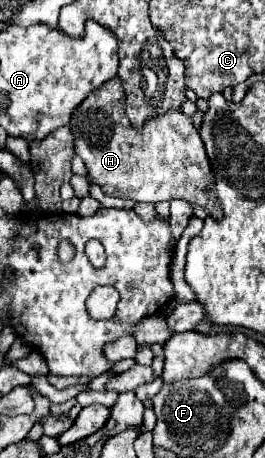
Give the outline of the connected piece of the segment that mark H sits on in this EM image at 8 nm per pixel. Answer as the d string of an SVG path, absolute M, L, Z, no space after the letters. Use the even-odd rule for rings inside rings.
M114 76L90 92L70 118L76 154L84 160L90 178L108 196L132 198L136 202L182 198L190 204L202 206L214 218L222 216L214 192L210 162L190 116L180 110L170 110L146 120L142 132L138 132L124 114L124 100L122 80L120 76Z

